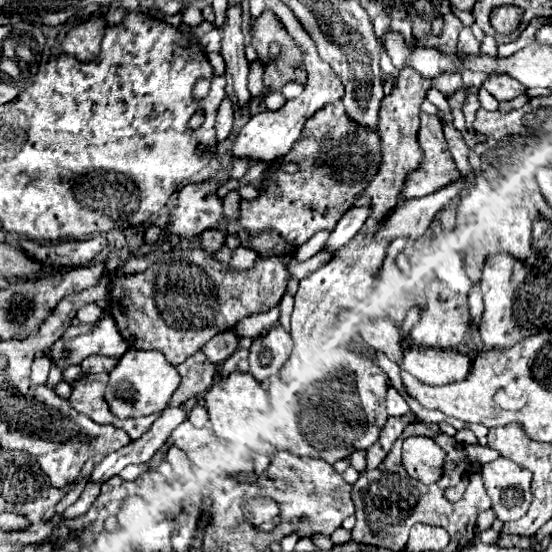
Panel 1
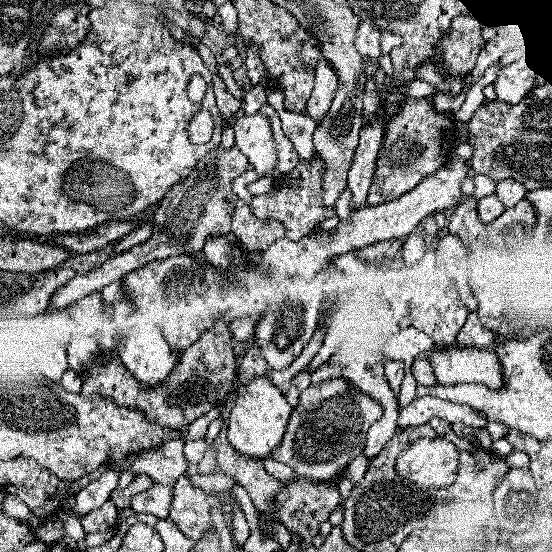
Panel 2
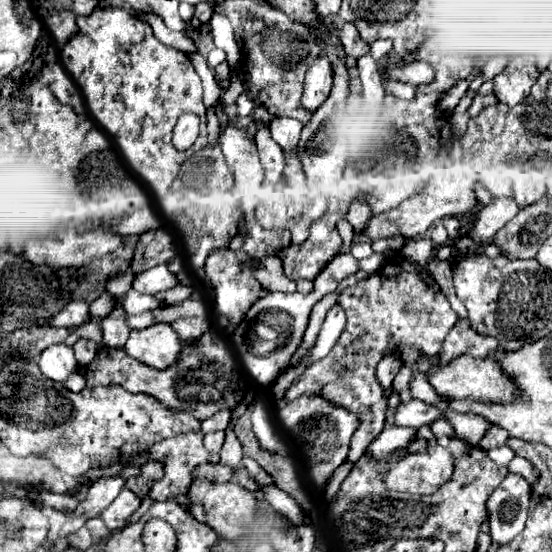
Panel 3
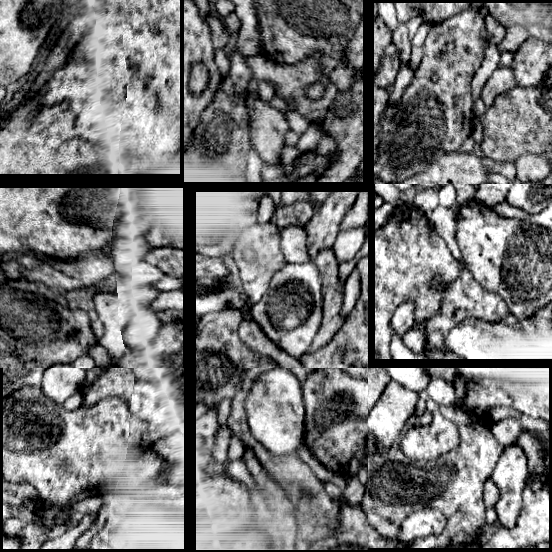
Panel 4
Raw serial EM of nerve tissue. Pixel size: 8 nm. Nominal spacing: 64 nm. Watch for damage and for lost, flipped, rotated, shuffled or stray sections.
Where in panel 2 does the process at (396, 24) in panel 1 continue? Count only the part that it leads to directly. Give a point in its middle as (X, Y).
(388, 41)

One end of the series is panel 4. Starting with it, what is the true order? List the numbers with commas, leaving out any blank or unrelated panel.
4, 3, 2, 1

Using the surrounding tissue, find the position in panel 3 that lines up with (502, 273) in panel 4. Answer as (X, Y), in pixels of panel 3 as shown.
(497, 312)

